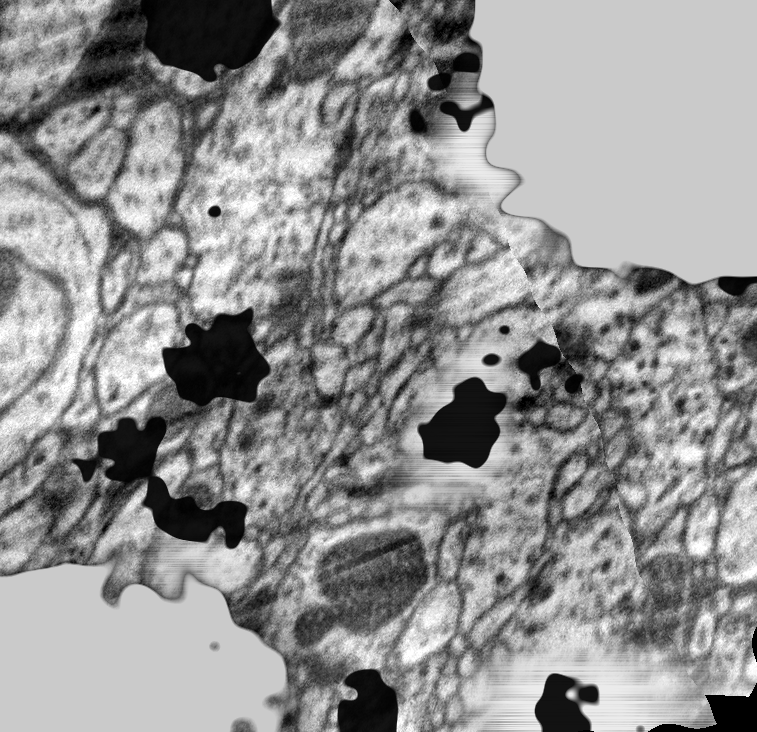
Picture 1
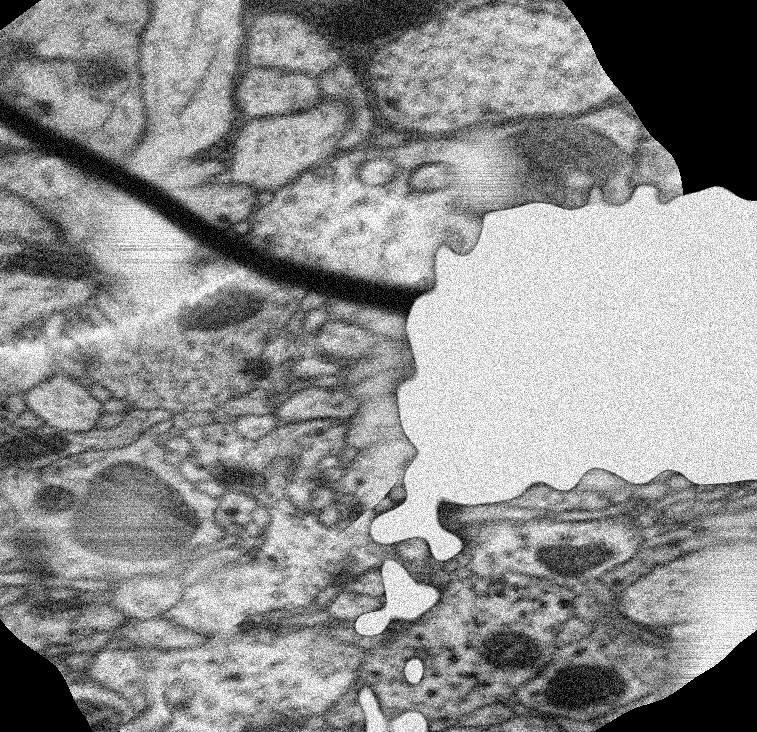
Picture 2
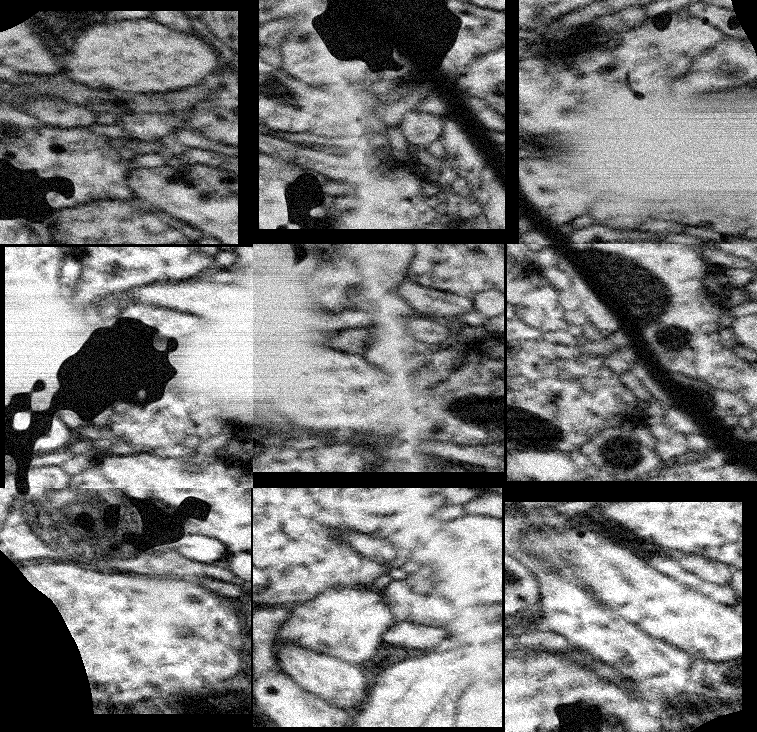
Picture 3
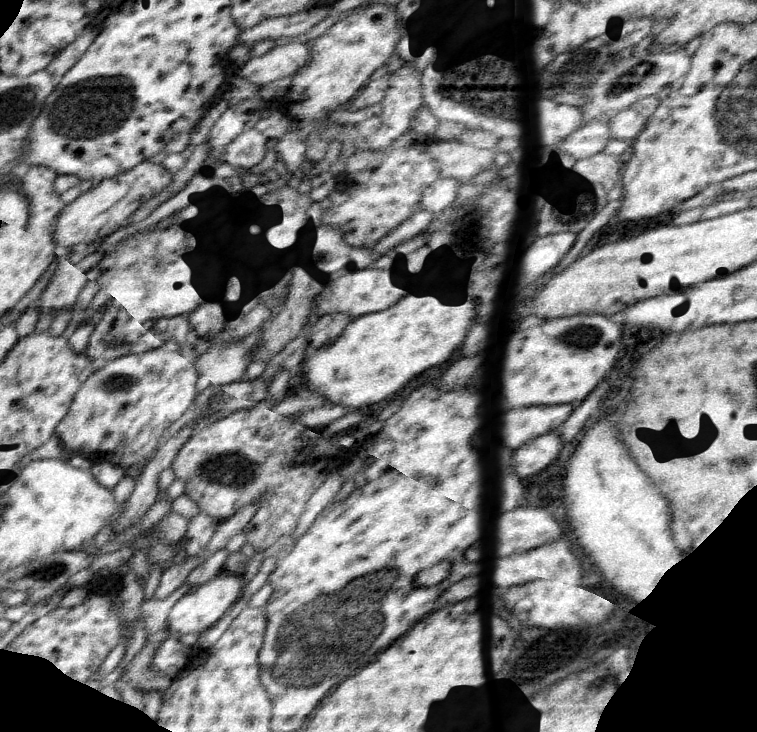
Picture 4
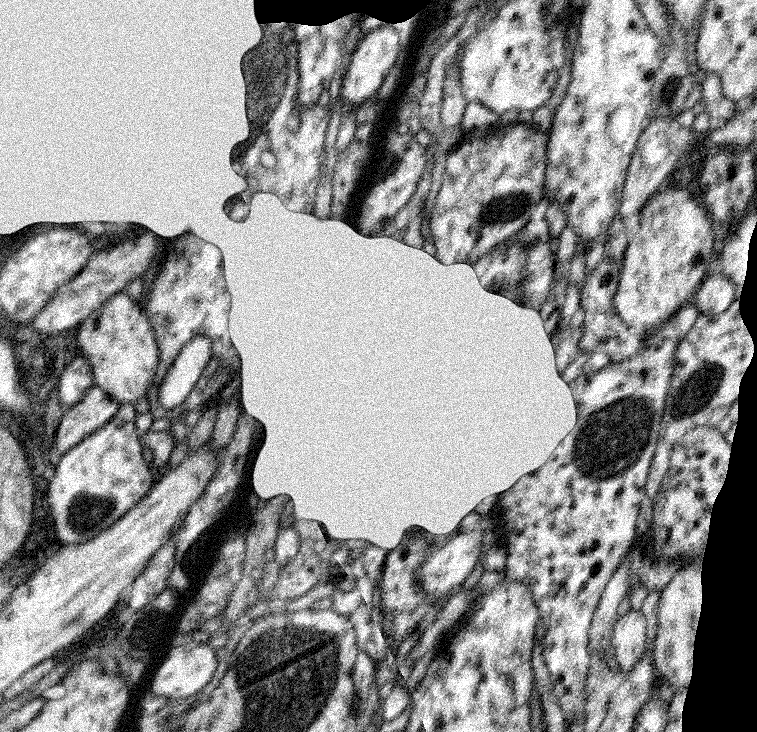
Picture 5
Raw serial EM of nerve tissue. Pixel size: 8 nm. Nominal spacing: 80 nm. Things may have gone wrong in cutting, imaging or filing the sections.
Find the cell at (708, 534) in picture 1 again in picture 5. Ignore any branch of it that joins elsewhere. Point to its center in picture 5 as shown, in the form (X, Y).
(630, 634)

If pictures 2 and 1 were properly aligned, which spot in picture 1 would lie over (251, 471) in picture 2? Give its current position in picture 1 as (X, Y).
(404, 461)

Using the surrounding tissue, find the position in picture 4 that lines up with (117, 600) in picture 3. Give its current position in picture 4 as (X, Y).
(403, 670)

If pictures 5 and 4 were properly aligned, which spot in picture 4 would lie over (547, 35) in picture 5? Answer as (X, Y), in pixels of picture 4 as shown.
(8, 518)

